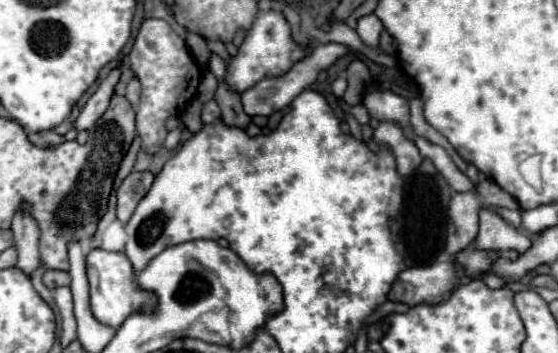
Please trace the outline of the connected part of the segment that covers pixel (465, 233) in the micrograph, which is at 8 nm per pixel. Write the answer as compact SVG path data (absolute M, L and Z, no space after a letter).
M488 178L478 182L474 190L456 192L452 196L450 208L448 208L448 216L450 216L448 242L446 242L448 254L456 254L474 242L478 234L478 212L490 206L520 210L516 200Z

